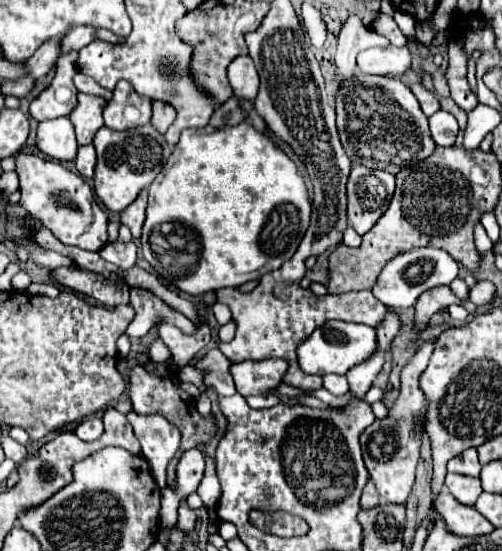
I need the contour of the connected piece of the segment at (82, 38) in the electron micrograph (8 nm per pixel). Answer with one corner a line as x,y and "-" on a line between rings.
75,27
73,33
69,33
63,43
61,43
61,53
69,51
69,49
75,49
79,51
81,47
85,47
87,43
91,43
95,39
95,27

